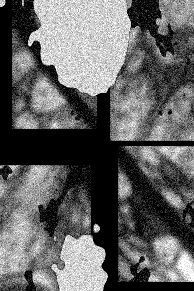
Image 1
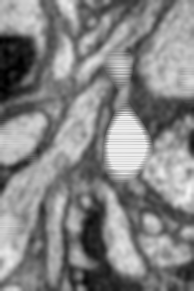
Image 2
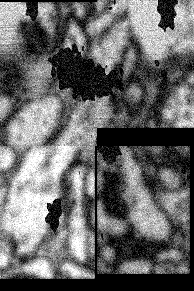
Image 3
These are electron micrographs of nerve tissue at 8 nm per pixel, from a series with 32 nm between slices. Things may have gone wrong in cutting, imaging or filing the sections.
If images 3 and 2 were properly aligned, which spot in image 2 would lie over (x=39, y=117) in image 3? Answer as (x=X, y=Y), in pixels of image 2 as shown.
(x=24, y=130)

